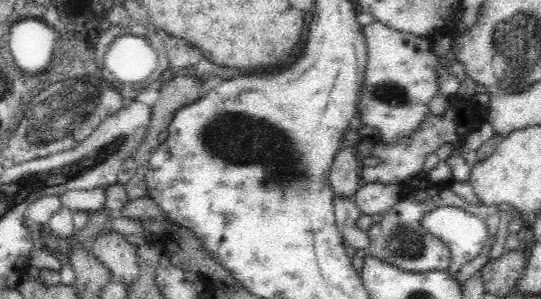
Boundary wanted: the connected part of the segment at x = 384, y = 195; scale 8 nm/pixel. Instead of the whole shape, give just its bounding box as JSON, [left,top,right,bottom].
[355,181,402,214]

